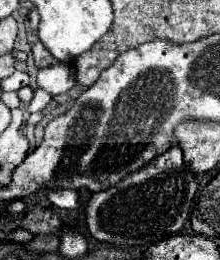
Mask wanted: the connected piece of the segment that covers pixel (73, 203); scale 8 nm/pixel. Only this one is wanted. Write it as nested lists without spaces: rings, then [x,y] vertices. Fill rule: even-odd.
[[[45,190],[47,200],[63,210],[75,210],[81,206],[77,190]]]

